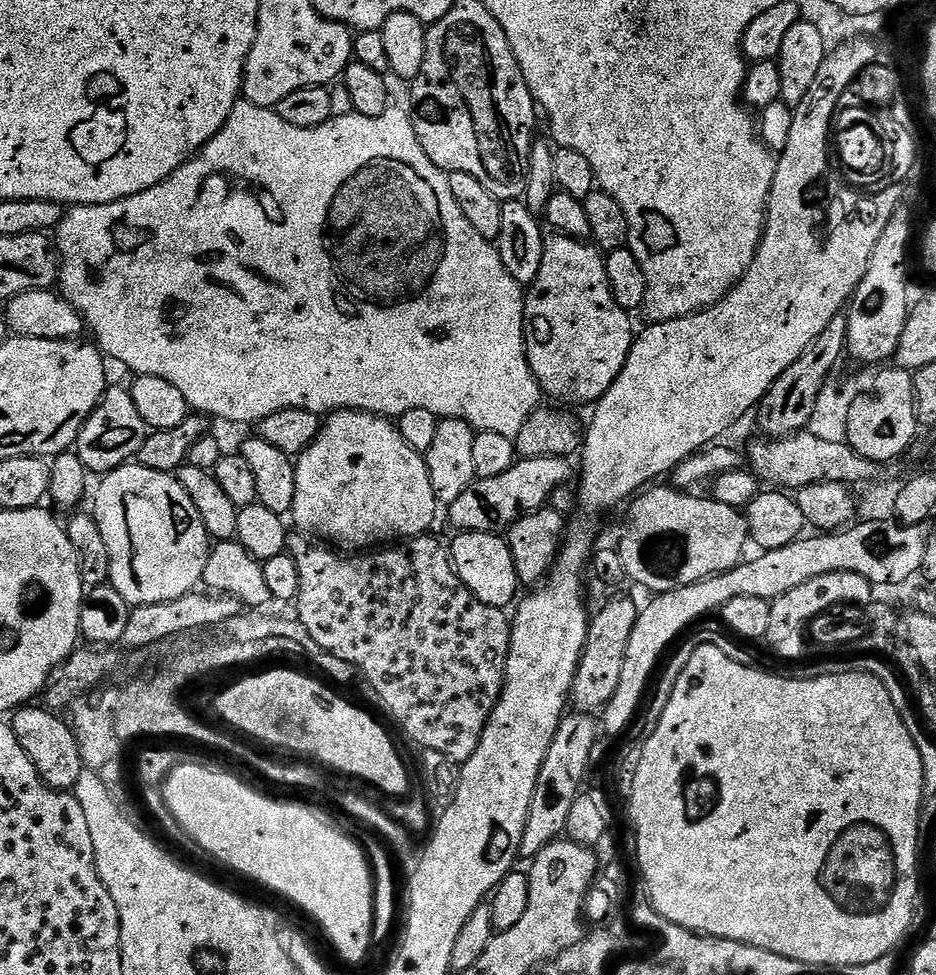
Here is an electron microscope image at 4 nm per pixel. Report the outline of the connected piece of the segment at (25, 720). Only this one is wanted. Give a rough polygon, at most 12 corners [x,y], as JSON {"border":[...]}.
{"border":[[45,706],[11,713],[18,746],[51,788],[86,771],[73,725]]}

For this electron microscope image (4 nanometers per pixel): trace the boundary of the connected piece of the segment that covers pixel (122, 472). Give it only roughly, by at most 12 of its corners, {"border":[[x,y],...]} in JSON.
{"border":[[129,462],[94,515],[130,606],[204,579],[210,537],[175,475]]}

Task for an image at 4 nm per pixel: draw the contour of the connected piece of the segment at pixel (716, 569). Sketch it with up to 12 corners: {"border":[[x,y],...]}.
{"border":[[675,487],[641,491],[618,551],[652,594],[729,572],[745,513]]}

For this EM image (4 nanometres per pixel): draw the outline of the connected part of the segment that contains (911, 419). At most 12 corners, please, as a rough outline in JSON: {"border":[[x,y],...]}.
{"border":[[880,370],[850,407],[846,441],[898,459],[918,429],[912,372]]}

